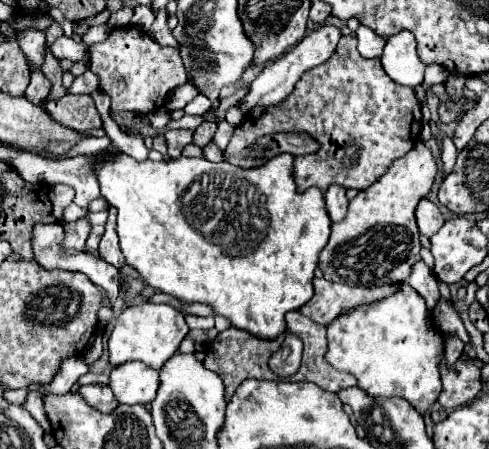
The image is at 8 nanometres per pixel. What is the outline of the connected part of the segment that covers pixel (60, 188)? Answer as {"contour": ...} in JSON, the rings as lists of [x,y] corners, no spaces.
{"contour":[[[52,184],[50,186],[50,202],[52,202],[52,214],[54,218],[62,216],[62,210],[73,202],[74,189],[72,186],[64,186],[64,184]]]}

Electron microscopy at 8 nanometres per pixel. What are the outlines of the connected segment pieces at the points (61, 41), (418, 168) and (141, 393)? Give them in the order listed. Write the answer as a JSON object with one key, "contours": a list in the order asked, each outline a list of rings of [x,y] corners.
{"contours":[[[[60,36],[58,40],[54,40],[54,44],[50,46],[50,52],[54,54],[56,60],[84,60],[88,54],[88,46],[84,42],[74,42],[68,36]]],[[[416,142],[406,156],[398,158],[390,166],[386,176],[382,176],[368,190],[358,192],[358,196],[350,200],[346,218],[332,224],[330,240],[318,256],[318,268],[324,272],[324,278],[364,288],[394,284],[408,278],[412,264],[420,260],[422,248],[414,210],[430,192],[434,176],[436,162],[430,150],[422,142]]],[[[126,362],[110,372],[110,388],[120,404],[148,406],[156,398],[158,386],[158,372],[140,362]]]]}

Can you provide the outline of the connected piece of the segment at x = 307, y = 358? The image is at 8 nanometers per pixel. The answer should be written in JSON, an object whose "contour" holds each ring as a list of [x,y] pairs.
{"contour":[[[298,310],[288,312],[288,332],[296,334],[304,342],[304,356],[300,370],[292,376],[292,380],[314,382],[328,392],[338,392],[348,386],[356,386],[356,378],[348,372],[340,372],[332,368],[324,360],[326,352],[326,326],[312,322],[302,316]]]}

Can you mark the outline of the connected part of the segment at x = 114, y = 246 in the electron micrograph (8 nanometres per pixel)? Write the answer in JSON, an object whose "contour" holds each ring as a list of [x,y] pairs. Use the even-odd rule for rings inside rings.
{"contour":[[[116,208],[108,210],[108,222],[106,222],[106,230],[104,236],[100,240],[100,248],[98,248],[98,256],[102,260],[106,260],[108,264],[112,264],[114,268],[122,268],[126,264],[120,246],[118,246],[118,236],[116,236]]]}

